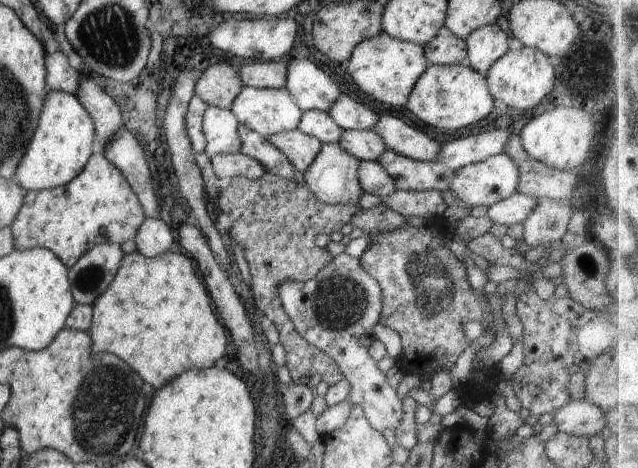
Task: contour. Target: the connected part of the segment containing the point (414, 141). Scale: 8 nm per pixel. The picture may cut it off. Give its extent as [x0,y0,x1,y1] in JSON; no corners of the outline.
[373,114,441,161]

